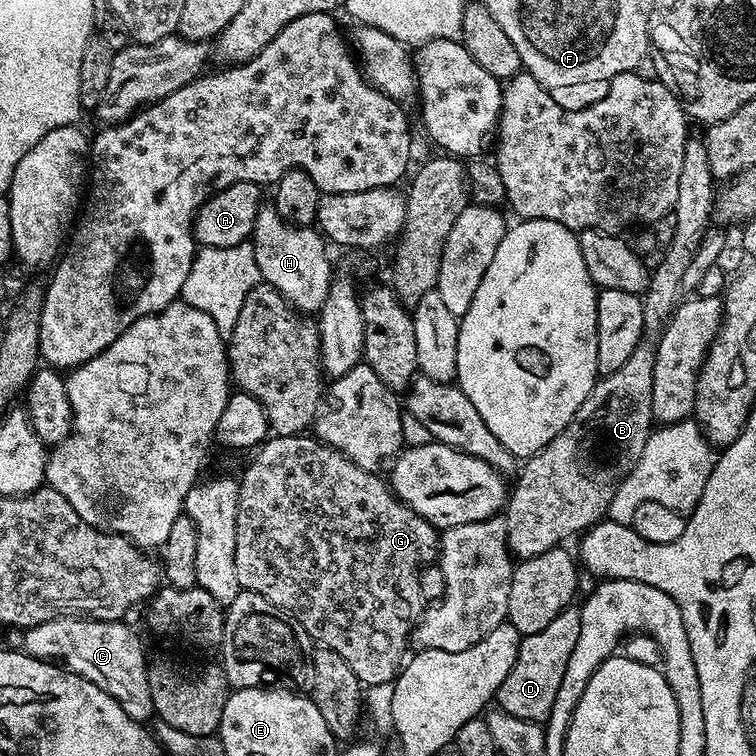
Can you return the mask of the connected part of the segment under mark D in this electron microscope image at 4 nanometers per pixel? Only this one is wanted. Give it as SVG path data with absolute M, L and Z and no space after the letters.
M569 606L561 610L558 618L550 622L550 626L538 630L538 634L530 634L521 639L517 661L514 662L513 668L506 675L506 680L502 682L494 697L495 703L500 703L497 704L499 711L514 714L514 718L523 720L547 721L548 715L554 710L554 700L558 698L558 686L562 686L562 677L566 674L566 662L570 662L570 654L574 654L574 645L578 642L578 630L582 630L579 607Z

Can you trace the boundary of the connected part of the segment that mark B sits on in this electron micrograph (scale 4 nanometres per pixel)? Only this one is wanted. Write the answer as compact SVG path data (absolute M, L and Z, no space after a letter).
M641 346L626 358L622 370L597 379L586 402L574 418L540 452L527 457L515 477L516 489L511 489L506 500L506 534L508 550L517 561L534 558L546 550L563 545L567 536L583 533L609 515L612 499L617 499L620 483L632 473L642 446L646 446L648 433L653 431L652 395L654 394L654 362L656 353L651 347Z

